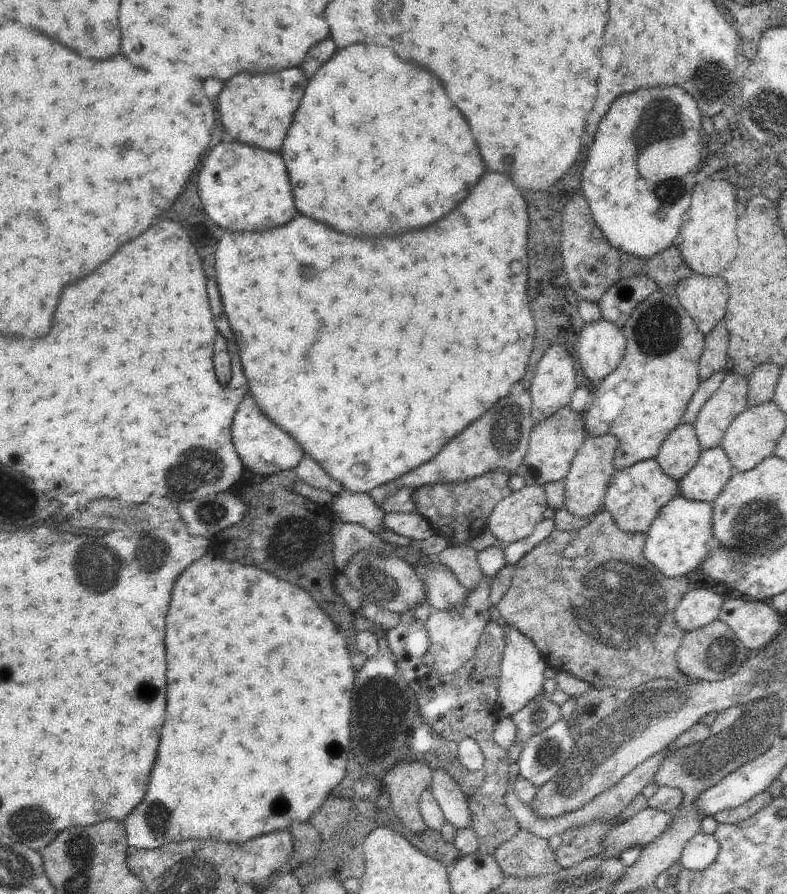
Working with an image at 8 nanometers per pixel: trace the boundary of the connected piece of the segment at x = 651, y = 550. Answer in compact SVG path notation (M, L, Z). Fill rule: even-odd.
M674 497L652 521L643 550L648 562L669 579L690 577L709 555L713 536L713 503Z

